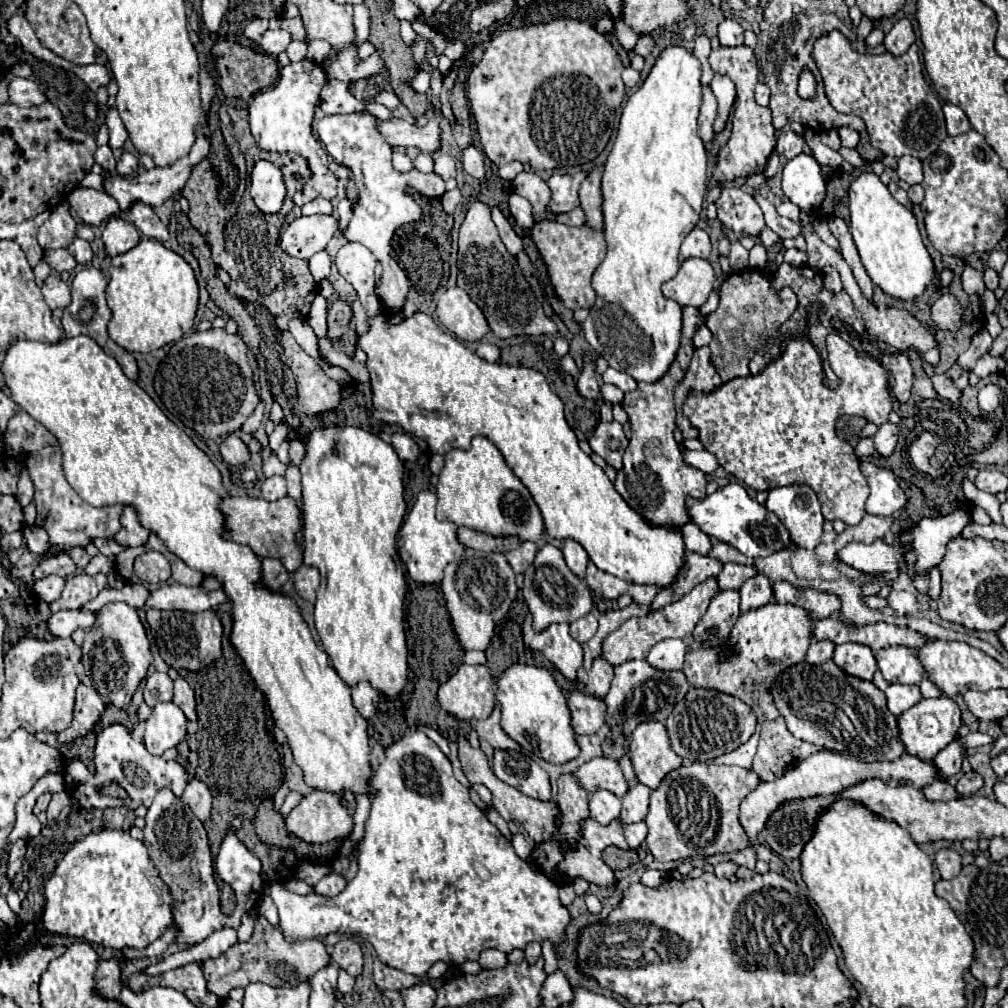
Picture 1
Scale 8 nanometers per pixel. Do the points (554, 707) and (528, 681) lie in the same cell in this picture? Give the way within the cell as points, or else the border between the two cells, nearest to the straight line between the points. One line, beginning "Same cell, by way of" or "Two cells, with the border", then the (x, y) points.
Same cell, by way of (536, 694)

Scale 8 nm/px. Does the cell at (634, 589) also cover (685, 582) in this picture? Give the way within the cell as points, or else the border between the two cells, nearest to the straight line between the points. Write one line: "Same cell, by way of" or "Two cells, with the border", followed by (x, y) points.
Two cells, with the border (646, 609), (651, 605), (651, 602), (655, 599), (655, 596), (659, 593), (660, 588)

